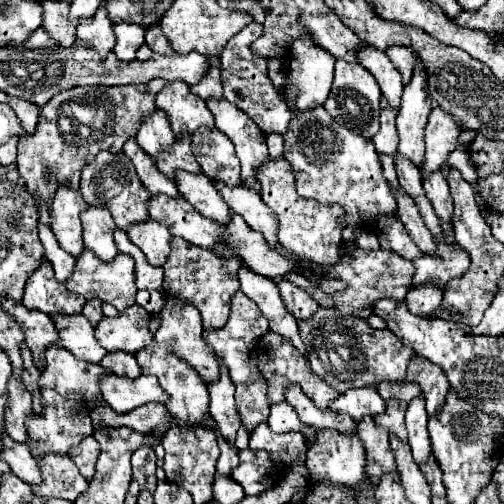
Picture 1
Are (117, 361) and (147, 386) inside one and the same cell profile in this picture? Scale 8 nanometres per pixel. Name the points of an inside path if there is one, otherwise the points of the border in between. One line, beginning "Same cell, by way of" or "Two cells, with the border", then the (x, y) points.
Two cells, with the border (112, 373), (116, 374), (117, 376), (126, 376), (127, 378), (132, 379), (138, 378), (142, 375)

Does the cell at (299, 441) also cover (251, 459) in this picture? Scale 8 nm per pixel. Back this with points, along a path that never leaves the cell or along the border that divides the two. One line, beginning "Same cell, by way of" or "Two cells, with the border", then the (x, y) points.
Two cells, with the border (249, 448), (251, 450), (264, 450), (267, 452), (280, 473)

